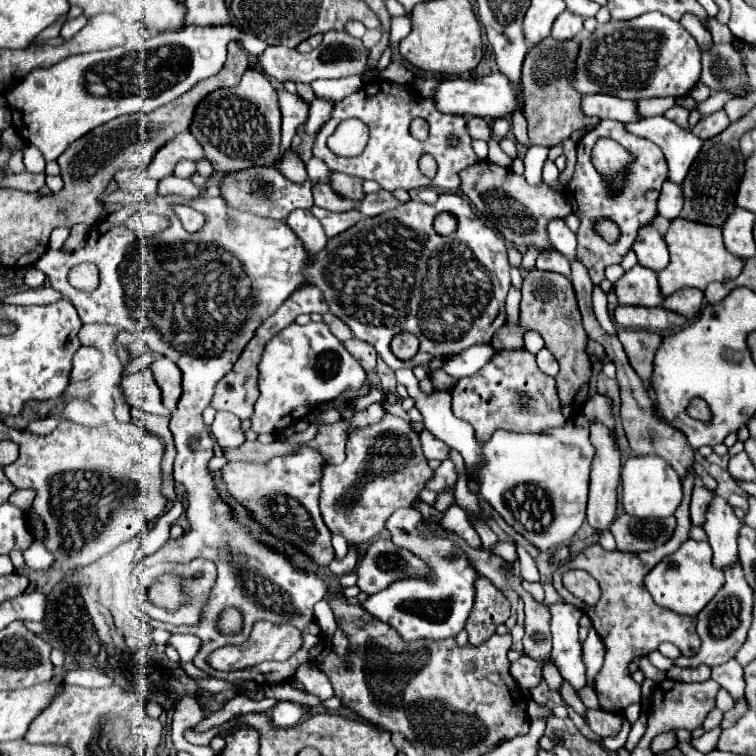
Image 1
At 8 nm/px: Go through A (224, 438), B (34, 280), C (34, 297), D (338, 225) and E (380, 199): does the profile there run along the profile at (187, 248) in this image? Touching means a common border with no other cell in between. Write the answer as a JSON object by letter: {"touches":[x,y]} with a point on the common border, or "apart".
{"A":{"touches":[212,435]},"B":{"touches":[41,270]},"C":{"touches":[56,290]},"D":{"touches":[346,230]},"E":{"touches":[381,213]}}

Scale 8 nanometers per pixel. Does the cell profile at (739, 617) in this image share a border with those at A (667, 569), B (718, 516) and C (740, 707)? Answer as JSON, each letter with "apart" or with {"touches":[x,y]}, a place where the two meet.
{"A":{"touches":[714,594]},"B":{"touches":[730,565]},"C":"apart"}

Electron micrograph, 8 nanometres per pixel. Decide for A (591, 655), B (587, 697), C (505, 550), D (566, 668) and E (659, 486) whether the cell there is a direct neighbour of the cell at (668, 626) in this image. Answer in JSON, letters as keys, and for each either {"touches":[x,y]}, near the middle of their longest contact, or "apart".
{"A":{"touches":[604,654]},"B":{"touches":[597,697]},"C":"apart","D":{"touches":[569,603]},"E":{"touches":[681,497]}}

